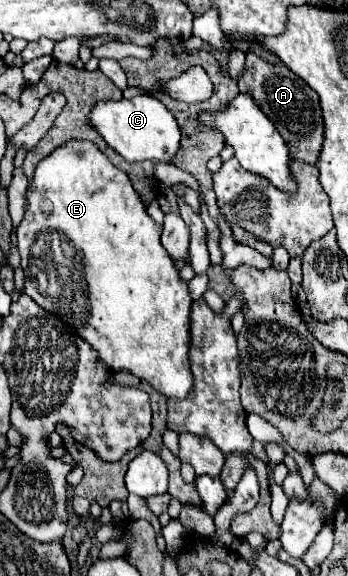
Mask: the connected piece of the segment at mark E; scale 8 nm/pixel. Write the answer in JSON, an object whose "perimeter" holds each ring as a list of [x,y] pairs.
{"perimeter":[[[68,140],[66,144],[62,144],[60,148],[54,148],[54,152],[50,152],[44,160],[38,162],[38,166],[34,168],[32,184],[26,190],[26,214],[20,222],[20,226],[16,228],[18,250],[22,256],[22,270],[24,270],[24,292],[30,298],[34,298],[36,304],[46,308],[48,312],[54,312],[66,324],[74,326],[76,332],[86,342],[92,344],[92,348],[98,352],[98,356],[114,372],[128,370],[130,374],[148,380],[166,398],[186,398],[194,384],[194,378],[190,376],[190,360],[188,360],[188,346],[190,346],[190,330],[188,330],[190,310],[188,308],[192,308],[192,298],[188,292],[188,284],[180,278],[180,274],[174,266],[174,260],[170,260],[168,252],[160,244],[160,232],[162,232],[162,226],[156,224],[148,216],[146,206],[140,200],[138,192],[132,188],[128,176],[122,170],[118,170],[114,164],[110,164],[110,160],[92,142],[82,142],[82,140]]]}

